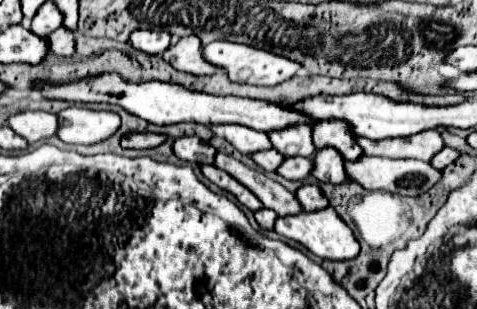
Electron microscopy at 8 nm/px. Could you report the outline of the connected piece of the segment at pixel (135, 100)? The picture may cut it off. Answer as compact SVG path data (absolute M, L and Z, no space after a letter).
M103 74L89 80L79 80L73 84L61 84L61 86L49 86L41 84L41 92L45 98L57 98L57 100L73 100L73 102L111 102L119 104L131 114L153 122L153 124L179 124L179 122L197 122L197 124L241 124L253 130L261 132L273 132L283 130L297 124L315 124L309 114L265 102L265 100L251 100L251 98L237 98L237 96L213 96L205 92L187 90L181 84L175 82L141 82L141 84L125 84L117 74Z

